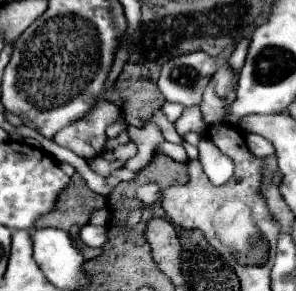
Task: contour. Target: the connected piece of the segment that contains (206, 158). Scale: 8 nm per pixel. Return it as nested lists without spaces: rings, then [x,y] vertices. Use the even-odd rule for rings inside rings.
[[[209,137],[199,143],[199,161],[201,161],[203,171],[209,177],[209,181],[213,181],[213,185],[225,185],[235,173],[233,161],[229,161],[229,157],[223,155],[211,143]]]

